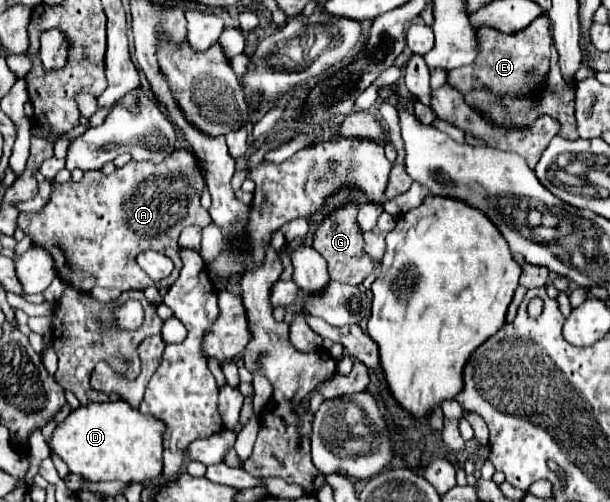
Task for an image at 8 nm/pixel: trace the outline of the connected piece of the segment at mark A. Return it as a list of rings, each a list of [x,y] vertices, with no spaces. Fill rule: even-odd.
[[[179,149],[159,165],[151,161],[145,163],[129,161],[127,165],[115,169],[115,173],[111,173],[109,177],[103,175],[101,171],[87,171],[79,183],[67,181],[63,185],[53,185],[47,205],[37,213],[19,213],[17,225],[27,237],[31,237],[33,245],[43,247],[53,257],[57,277],[85,295],[91,295],[93,287],[117,287],[122,292],[144,291],[151,285],[169,287],[173,285],[173,281],[179,277],[181,271],[181,257],[177,245],[179,233],[183,231],[183,227],[189,225],[207,227],[211,223],[209,213],[199,203],[201,189],[203,189],[203,179],[195,165],[195,157],[187,149]],[[147,249],[161,251],[175,263],[175,271],[161,283],[151,281],[135,261],[137,251],[147,251]]]

